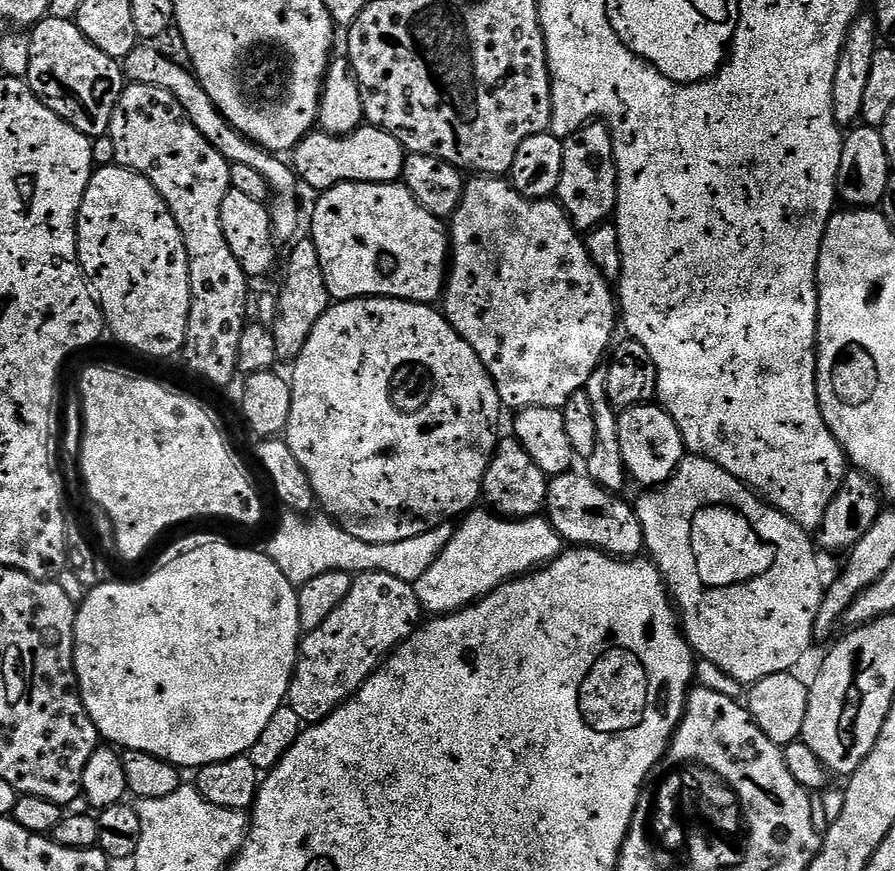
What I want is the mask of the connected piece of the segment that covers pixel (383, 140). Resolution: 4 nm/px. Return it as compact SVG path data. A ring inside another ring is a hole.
M361 126L349 136L330 136L323 130L313 130L294 150L294 167L307 187L309 184L319 190L339 184L390 184L403 177L405 155L405 148L381 128Z

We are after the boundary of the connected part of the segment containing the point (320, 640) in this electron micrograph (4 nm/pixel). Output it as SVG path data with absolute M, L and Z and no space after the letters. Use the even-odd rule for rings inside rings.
M361 572L353 579L350 594L342 598L342 602L312 632L307 633L300 641L300 650L296 658L296 668L292 671L292 681L288 687L287 707L298 714L305 724L317 724L324 720L332 711L344 704L372 677L373 672L384 663L392 651L410 634L415 632L422 620L422 609L418 602L415 587L402 578L394 578L394 574L381 572Z

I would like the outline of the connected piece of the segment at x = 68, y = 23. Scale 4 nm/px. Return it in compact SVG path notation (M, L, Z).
M54 15L38 21L27 41L26 79L36 97L83 136L107 137L114 106L118 106L118 98L126 87L123 67L102 54L102 50L98 50L98 46L94 46L72 20L60 20Z

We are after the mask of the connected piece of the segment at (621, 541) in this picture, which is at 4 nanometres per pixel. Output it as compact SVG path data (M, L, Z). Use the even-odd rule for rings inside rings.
M573 470L553 476L548 482L548 502L546 505L546 519L554 526L561 540L572 546L585 548L599 548L609 556L617 558L636 558L645 551L642 522L638 522L638 514L631 503L624 498L617 498L613 493L606 491L598 482L594 482L583 471Z

